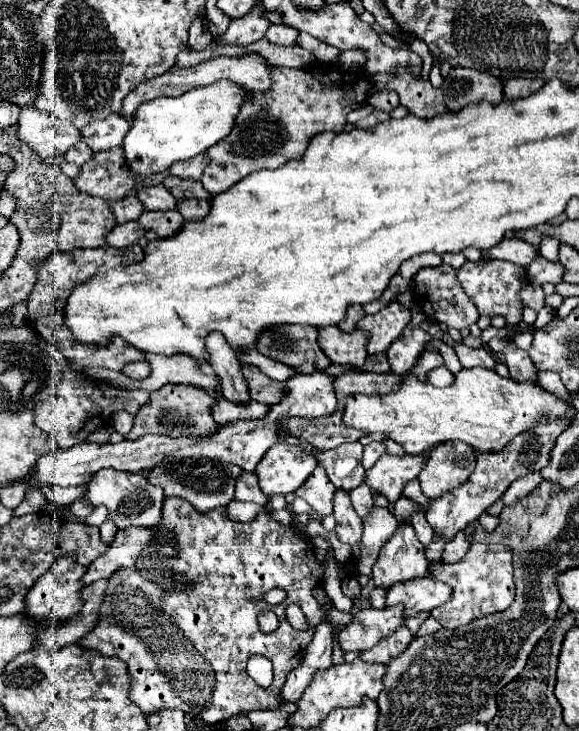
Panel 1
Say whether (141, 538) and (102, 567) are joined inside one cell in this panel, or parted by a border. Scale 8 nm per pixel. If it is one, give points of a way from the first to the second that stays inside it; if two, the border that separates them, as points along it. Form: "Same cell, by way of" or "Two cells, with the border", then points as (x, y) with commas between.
Same cell, by way of (120, 553)

